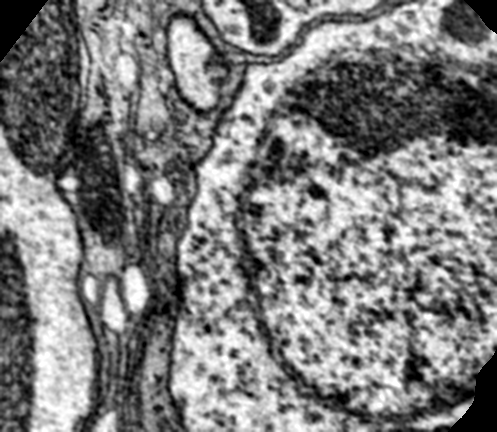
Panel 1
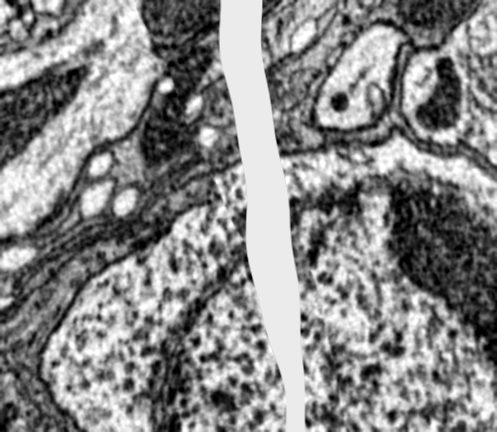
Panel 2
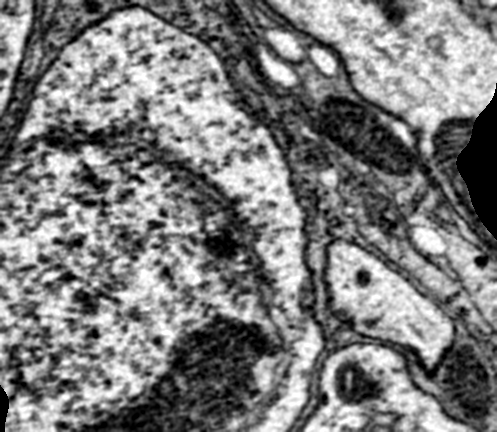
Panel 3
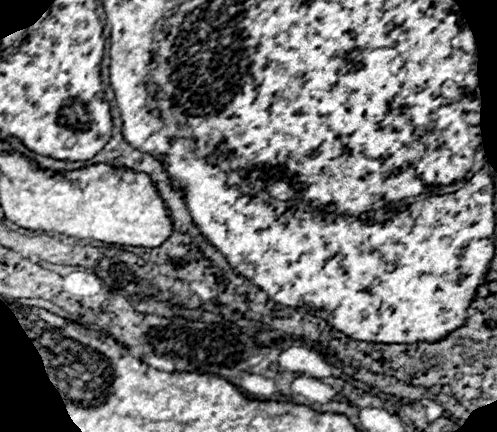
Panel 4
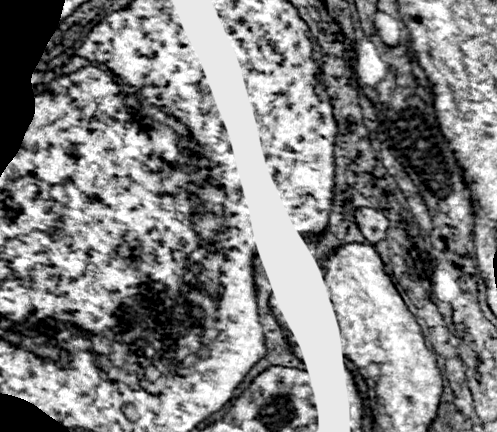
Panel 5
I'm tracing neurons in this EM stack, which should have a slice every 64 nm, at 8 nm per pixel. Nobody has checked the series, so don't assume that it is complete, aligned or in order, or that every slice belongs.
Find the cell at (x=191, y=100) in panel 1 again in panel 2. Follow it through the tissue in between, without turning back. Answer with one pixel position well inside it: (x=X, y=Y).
(x=343, y=104)

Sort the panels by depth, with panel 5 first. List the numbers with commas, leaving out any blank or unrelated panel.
5, 4, 3, 2, 1

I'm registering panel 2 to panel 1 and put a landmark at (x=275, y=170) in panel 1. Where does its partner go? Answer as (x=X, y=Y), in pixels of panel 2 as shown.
(x=336, y=207)

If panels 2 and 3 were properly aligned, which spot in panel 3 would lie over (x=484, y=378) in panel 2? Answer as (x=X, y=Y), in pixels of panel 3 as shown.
(x=89, y=415)

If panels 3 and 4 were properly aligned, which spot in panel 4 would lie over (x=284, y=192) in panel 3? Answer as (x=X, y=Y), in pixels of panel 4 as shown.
(x=229, y=254)

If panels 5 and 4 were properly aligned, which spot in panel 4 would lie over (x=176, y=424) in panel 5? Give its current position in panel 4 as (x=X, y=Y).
(x=124, y=25)

